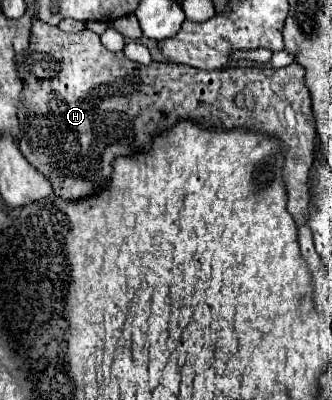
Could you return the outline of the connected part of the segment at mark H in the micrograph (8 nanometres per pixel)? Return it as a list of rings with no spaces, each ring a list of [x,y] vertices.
[[[40,19],[32,21],[32,31],[30,31],[30,47],[26,49],[26,53],[22,57],[16,59],[18,61],[18,71],[22,73],[22,79],[26,81],[26,89],[24,89],[24,107],[18,113],[20,117],[20,127],[22,127],[22,135],[20,135],[20,151],[26,157],[26,161],[30,165],[34,165],[52,185],[54,193],[58,197],[62,197],[64,201],[80,201],[86,197],[92,197],[104,189],[108,189],[110,185],[110,177],[112,177],[112,161],[116,157],[134,157],[142,151],[148,151],[154,143],[154,139],[158,135],[162,135],[166,129],[172,129],[178,121],[182,119],[190,119],[196,125],[200,125],[202,129],[234,129],[234,127],[244,127],[248,131],[256,131],[256,133],[266,133],[274,139],[280,141],[282,149],[284,149],[284,165],[282,165],[282,179],[286,185],[286,193],[288,193],[288,213],[292,213],[292,217],[296,219],[296,223],[302,223],[302,213],[308,205],[308,175],[310,175],[310,167],[314,161],[314,147],[316,147],[316,127],[314,127],[314,117],[312,117],[312,107],[310,107],[310,93],[304,85],[304,69],[298,63],[292,63],[288,67],[282,69],[268,69],[268,67],[226,67],[226,69],[218,69],[218,71],[200,71],[194,69],[190,65],[180,65],[180,63],[158,63],[152,61],[150,65],[140,65],[136,61],[128,61],[124,57],[124,53],[110,53],[108,49],[104,49],[100,45],[100,37],[88,29],[84,29],[82,33],[66,33],[54,25],[46,25]]]

